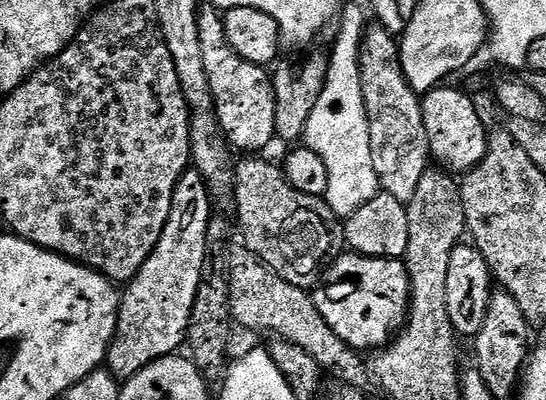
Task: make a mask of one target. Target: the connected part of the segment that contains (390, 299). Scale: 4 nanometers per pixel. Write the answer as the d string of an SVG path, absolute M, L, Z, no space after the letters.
M342 253L332 260L326 278L311 292L311 297L326 325L330 325L348 347L361 353L383 349L408 317L408 305L412 302L408 265L403 259L372 259L368 255Z

